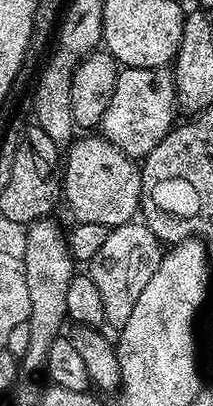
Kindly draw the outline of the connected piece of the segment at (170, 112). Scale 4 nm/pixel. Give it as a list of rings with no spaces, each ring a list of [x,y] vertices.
[[[124,67],[118,77],[118,85],[114,85],[114,97],[110,97],[110,105],[106,105],[98,131],[129,158],[140,161],[172,130],[177,122],[176,115],[176,80],[168,67]]]

